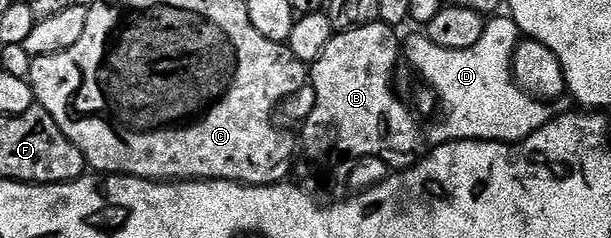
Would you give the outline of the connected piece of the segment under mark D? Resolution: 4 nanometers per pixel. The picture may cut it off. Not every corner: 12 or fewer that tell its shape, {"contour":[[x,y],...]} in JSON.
{"contour":[[484,26],[468,49],[427,34],[408,61],[436,94],[429,146],[484,135],[502,115],[502,77],[519,89],[506,26]]}

